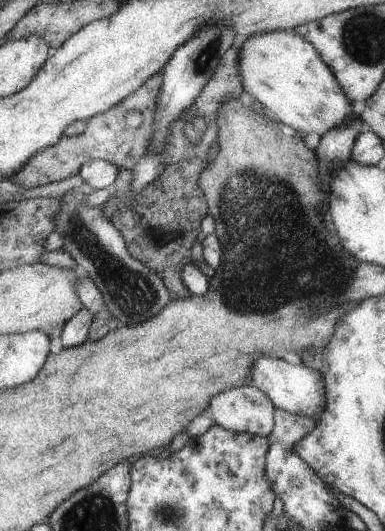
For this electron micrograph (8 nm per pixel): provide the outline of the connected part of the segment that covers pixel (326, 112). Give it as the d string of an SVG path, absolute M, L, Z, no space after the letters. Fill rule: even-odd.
M275 30L239 41L238 70L244 91L275 114L289 130L317 133L323 137L330 129L357 118L342 84L330 64L308 39L294 30Z

